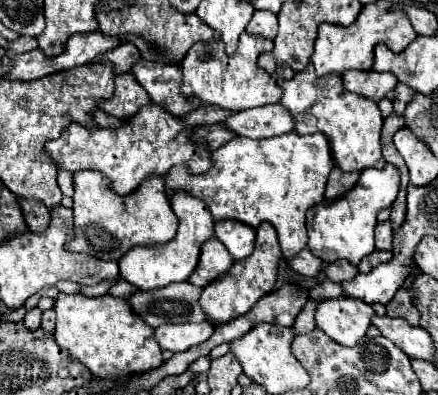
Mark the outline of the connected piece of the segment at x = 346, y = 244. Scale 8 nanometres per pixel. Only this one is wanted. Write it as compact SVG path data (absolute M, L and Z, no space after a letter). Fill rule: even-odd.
M385 164L383 170L367 168L361 172L359 182L349 194L343 194L335 200L323 200L307 212L307 232L309 232L309 250L323 262L349 260L359 264L369 252L375 250L373 228L377 224L377 212L395 202L399 192L399 170L393 164Z

